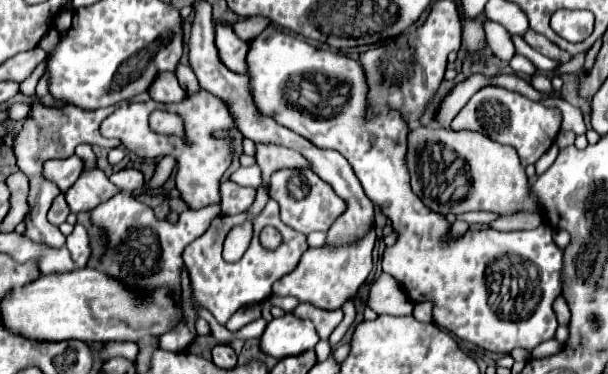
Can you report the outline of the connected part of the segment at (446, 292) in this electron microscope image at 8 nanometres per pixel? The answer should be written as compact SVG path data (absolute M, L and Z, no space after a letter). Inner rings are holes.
M274 23L268 25L258 37L248 41L248 79L250 95L256 109L262 115L270 115L280 125L306 137L320 149L336 149L348 159L356 177L360 179L364 193L380 211L392 221L392 229L398 235L392 247L384 249L382 271L392 275L410 301L434 301L434 323L450 331L462 341L470 341L482 349L498 355L508 355L512 349L522 347L532 351L538 343L552 339L558 327L552 309L554 299L560 295L560 269L562 251L552 239L552 229L540 225L532 231L496 231L492 227L474 231L468 229L462 237L450 237L450 223L442 213L428 209L420 197L410 189L410 177L404 161L408 123L396 111L388 111L372 121L364 119L366 113L366 81L360 63L346 55L338 55L328 49L316 49L310 43L282 31ZM286 97L322 97L322 103L314 109L300 109Z

